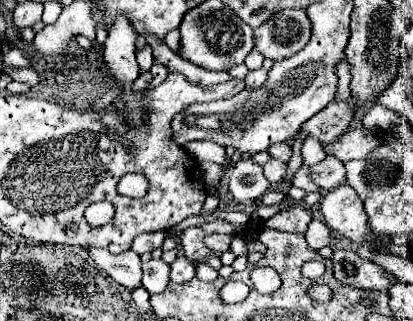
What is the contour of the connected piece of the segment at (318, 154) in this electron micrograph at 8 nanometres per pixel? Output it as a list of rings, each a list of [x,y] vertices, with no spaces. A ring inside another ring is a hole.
[[[315,140],[305,141],[304,146],[301,150],[301,154],[303,158],[303,163],[309,164],[309,166],[313,166],[313,164],[317,164],[317,162],[321,162],[321,160],[325,158],[325,152],[323,151],[321,143]],[[312,144],[316,144],[316,147],[321,148],[315,148],[315,150],[310,150],[310,147],[314,147],[309,146]]]

